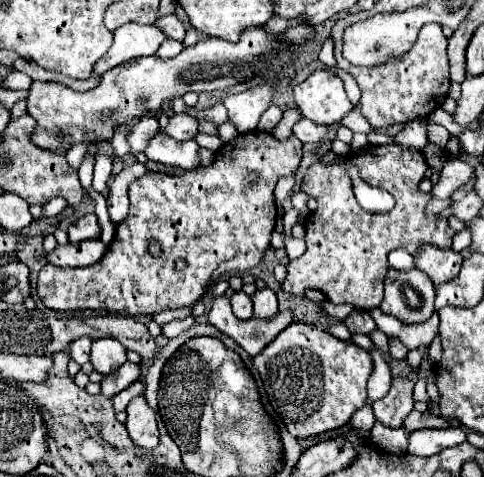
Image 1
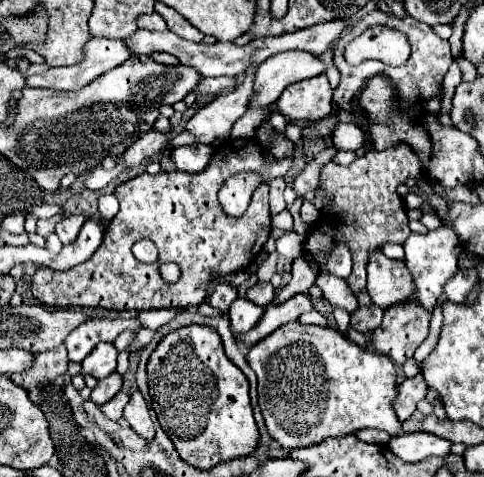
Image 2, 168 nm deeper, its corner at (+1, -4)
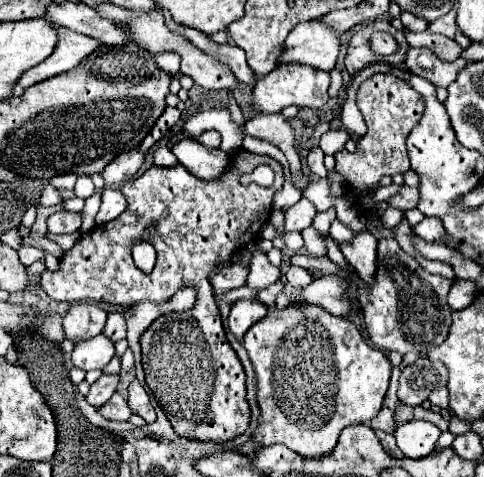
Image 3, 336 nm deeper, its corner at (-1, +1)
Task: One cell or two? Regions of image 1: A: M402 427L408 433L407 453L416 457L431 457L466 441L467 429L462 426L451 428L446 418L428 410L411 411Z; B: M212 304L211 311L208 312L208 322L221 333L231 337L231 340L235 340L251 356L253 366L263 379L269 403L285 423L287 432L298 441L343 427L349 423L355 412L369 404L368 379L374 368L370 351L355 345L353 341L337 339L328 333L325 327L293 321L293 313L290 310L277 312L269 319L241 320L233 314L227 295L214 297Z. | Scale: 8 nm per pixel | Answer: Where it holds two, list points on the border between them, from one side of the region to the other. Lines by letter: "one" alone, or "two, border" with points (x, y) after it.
A: two, border (450, 428), (421, 428), (408, 434)
B: two, border (293, 321), (285, 326), (258, 353), (251, 357)

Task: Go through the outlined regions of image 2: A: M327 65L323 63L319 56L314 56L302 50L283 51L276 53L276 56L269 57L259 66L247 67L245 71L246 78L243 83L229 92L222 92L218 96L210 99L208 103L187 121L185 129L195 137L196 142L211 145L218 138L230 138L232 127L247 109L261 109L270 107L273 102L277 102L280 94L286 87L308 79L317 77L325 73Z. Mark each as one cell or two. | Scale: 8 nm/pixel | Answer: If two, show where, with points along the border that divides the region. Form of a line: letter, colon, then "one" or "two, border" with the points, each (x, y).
A: two, border (257, 66), (254, 71), (252, 94), (248, 100), (247, 108)

